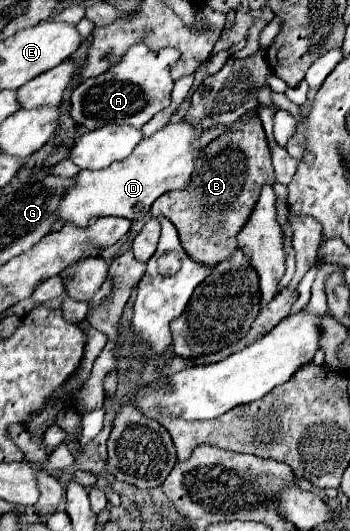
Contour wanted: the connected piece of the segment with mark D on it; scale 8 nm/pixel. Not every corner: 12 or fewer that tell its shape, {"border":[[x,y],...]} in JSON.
{"border":[[170,122],[130,158],[80,170],[62,222],[144,218],[190,184],[202,126]]}

